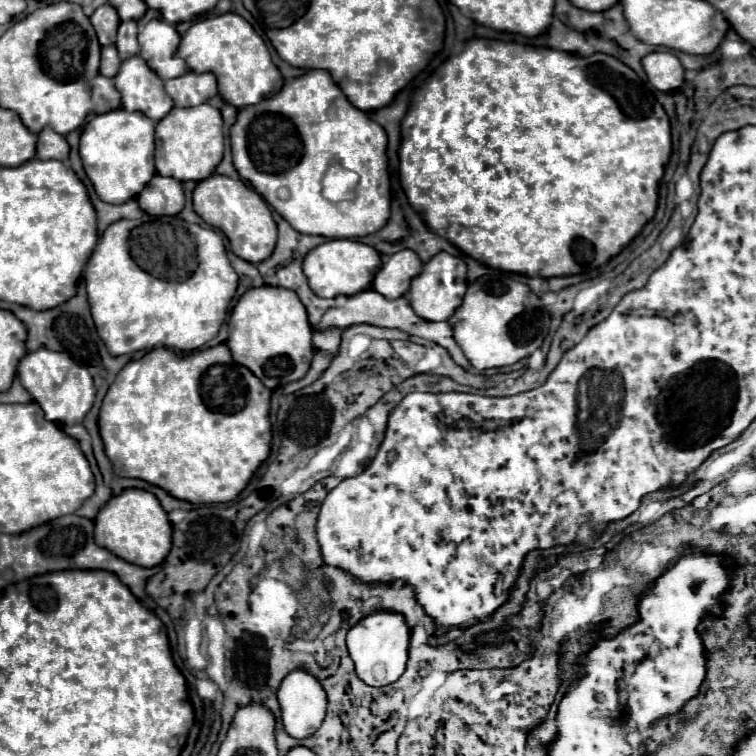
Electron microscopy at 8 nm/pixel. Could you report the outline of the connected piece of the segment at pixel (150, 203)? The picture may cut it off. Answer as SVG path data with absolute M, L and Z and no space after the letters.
M155 174L137 198L143 212L149 216L175 216L183 210L183 186L175 178Z

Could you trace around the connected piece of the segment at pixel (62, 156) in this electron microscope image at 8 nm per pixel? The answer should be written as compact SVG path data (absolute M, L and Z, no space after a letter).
M43 128L43 132L39 132L39 140L37 140L37 158L67 162L67 156L69 156L67 140L63 136L59 136L57 132L53 132L51 128Z

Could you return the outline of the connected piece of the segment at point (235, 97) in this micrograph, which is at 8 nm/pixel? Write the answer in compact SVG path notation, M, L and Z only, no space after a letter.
M233 12L197 20L181 38L179 56L183 56L189 70L197 74L215 74L221 98L235 108L257 104L263 98L275 96L283 86L281 72L271 62L263 38L253 30L253 26L245 18Z

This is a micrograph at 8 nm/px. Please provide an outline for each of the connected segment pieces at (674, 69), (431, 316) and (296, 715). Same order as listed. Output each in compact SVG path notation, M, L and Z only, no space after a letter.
M651 52L641 64L649 82L661 92L673 92L683 84L683 66L671 52Z
M439 252L423 266L423 272L415 280L411 280L409 302L415 308L415 314L421 316L423 320L433 320L433 322L449 320L453 316L453 312L459 308L459 304L463 304L465 290L467 290L465 262L447 252Z
M303 670L289 672L277 692L285 730L293 738L311 736L327 714L327 694L315 676Z

